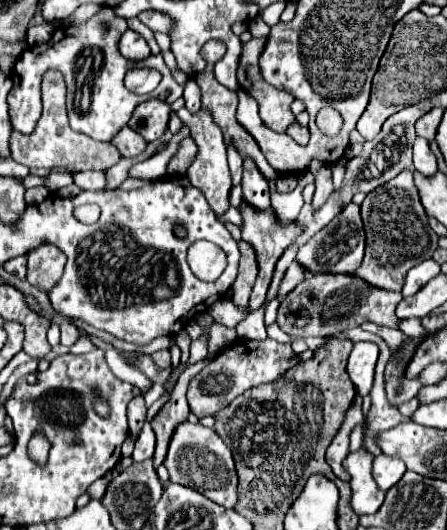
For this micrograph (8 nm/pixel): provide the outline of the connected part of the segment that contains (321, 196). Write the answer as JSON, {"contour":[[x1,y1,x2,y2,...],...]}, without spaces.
{"contour":[[313,160,313,162,309,162,307,171,312,173,315,178,316,188,311,205,314,210,317,210,323,205,323,202,327,201,334,190,331,165,327,162]]}

